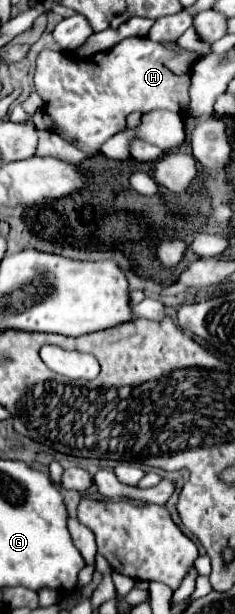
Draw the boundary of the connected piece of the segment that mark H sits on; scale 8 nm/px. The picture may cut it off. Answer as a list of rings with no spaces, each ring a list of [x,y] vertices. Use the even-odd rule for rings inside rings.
[[[128,37],[120,41],[116,47],[96,53],[86,59],[74,59],[74,55],[66,55],[62,51],[42,51],[38,57],[38,67],[34,75],[36,91],[44,99],[46,113],[54,119],[54,123],[62,129],[66,137],[74,141],[74,145],[86,153],[96,155],[102,143],[110,137],[126,129],[126,115],[130,113],[150,113],[154,109],[168,109],[186,113],[188,111],[188,89],[190,89],[190,55],[174,53],[162,43],[154,43],[148,37]]]

